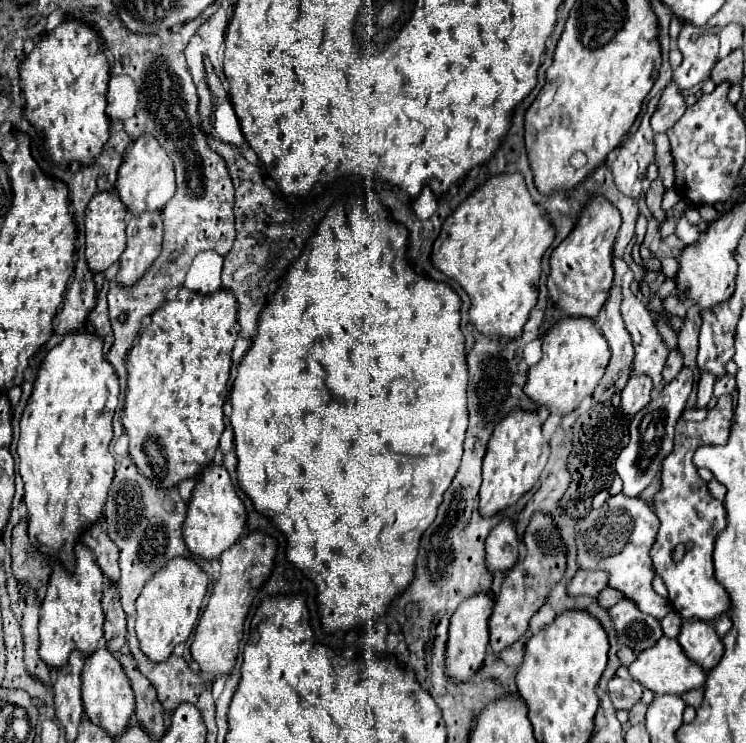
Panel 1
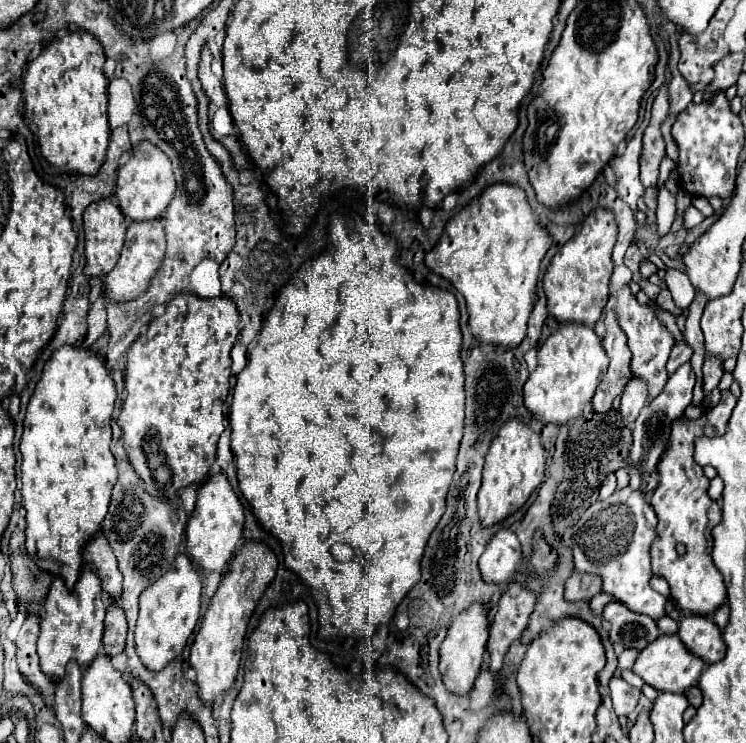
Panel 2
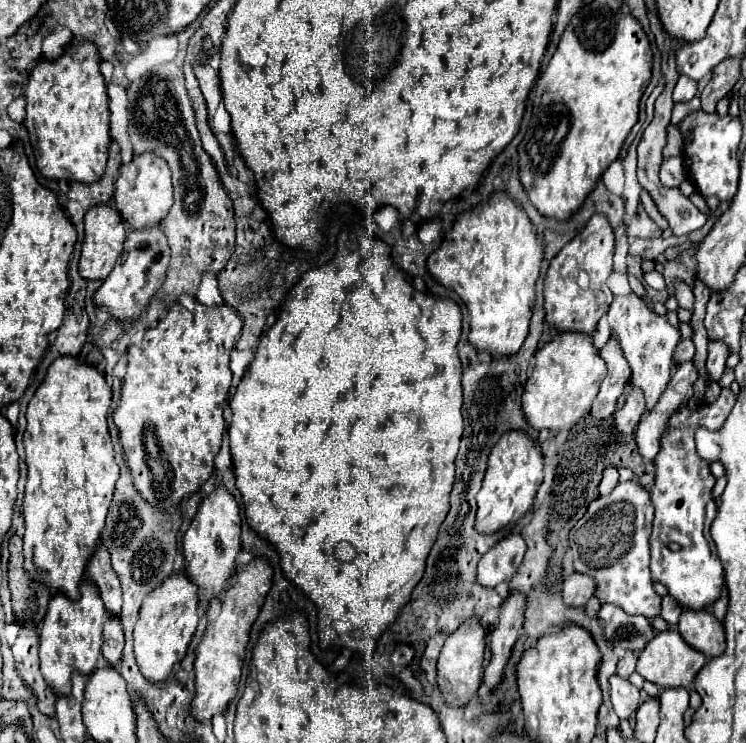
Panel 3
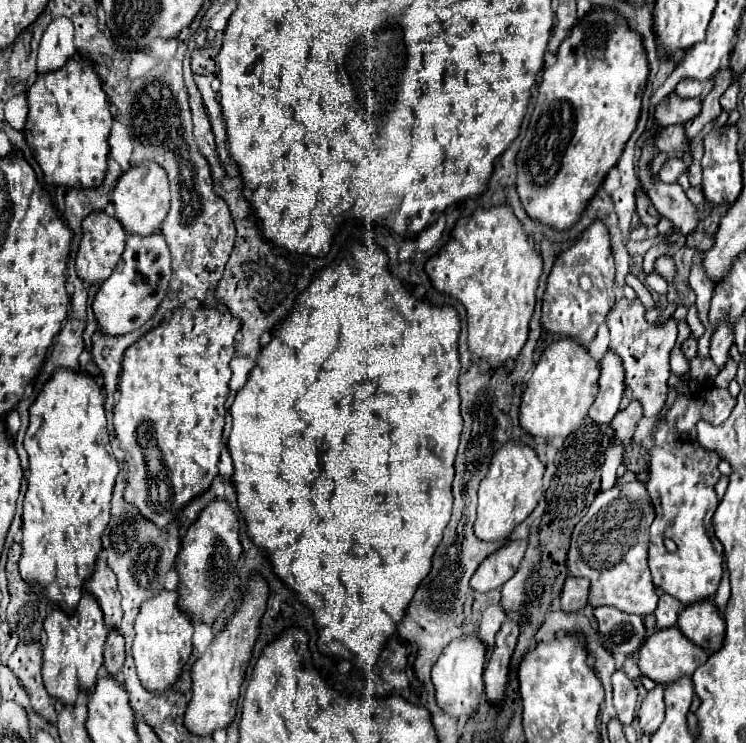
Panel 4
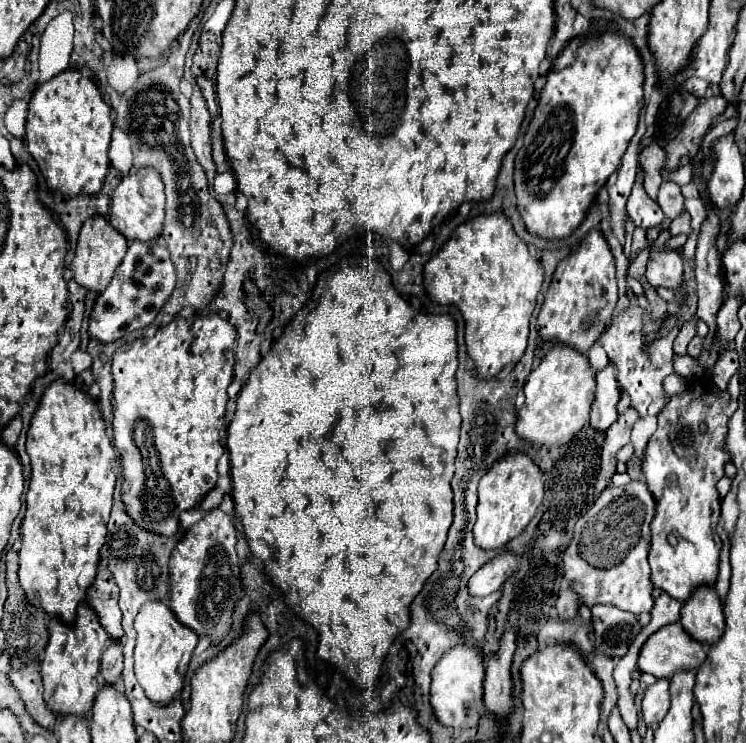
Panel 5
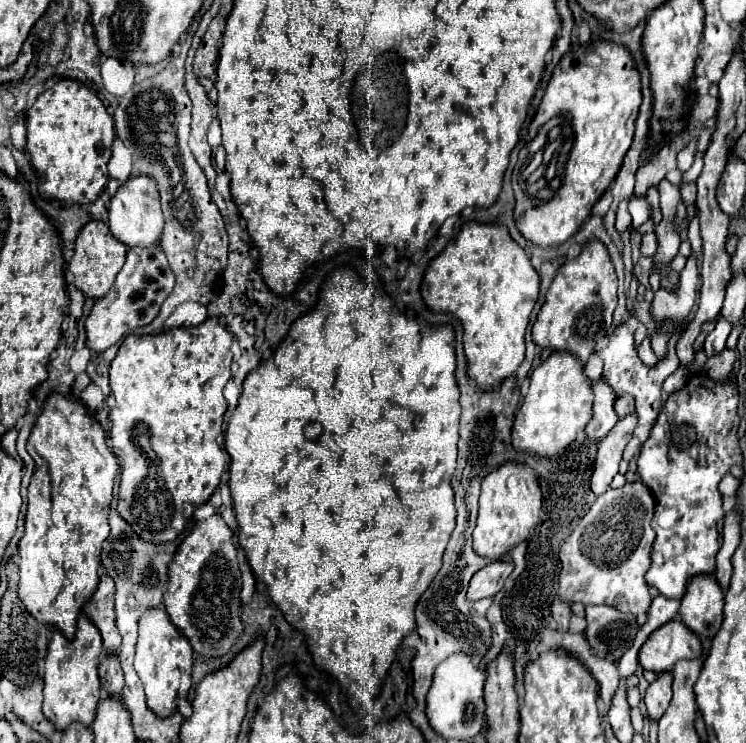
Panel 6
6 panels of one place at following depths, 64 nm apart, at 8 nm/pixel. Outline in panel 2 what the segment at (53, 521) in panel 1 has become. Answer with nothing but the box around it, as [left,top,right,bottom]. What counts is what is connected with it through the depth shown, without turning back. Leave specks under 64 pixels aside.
[20,342,116,588]

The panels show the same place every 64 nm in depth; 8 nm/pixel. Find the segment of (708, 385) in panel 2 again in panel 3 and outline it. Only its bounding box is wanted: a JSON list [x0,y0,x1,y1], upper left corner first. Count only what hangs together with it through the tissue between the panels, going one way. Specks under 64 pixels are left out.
[706,344,730,382]

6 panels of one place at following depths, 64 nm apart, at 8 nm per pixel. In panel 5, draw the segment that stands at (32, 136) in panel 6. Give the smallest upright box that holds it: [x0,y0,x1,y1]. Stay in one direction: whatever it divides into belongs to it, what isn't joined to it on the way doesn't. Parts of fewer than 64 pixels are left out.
[26,68,114,196]

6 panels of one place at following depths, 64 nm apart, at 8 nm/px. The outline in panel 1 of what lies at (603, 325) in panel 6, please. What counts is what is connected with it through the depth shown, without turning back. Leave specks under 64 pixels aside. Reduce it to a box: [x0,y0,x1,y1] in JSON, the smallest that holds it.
[548,194,622,318]

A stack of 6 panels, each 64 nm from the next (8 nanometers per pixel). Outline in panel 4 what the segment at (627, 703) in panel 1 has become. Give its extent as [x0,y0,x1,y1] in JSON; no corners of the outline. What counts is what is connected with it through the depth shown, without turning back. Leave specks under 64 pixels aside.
[612,670,638,724]

